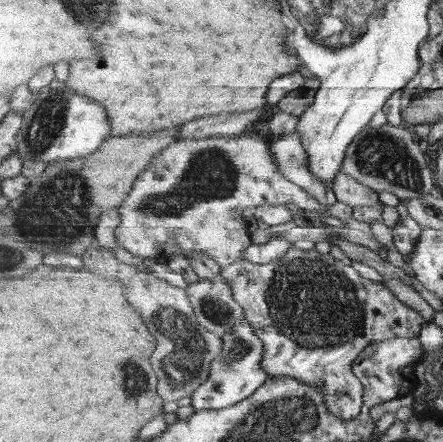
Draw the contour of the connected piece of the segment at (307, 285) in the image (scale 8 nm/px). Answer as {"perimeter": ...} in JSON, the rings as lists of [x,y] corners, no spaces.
{"perimeter":[[[292,248],[286,255],[281,258],[275,259],[270,263],[260,264],[252,263],[246,259],[240,260],[226,267],[221,268],[221,276],[231,284],[232,293],[234,299],[242,305],[245,309],[245,315],[249,319],[249,322],[255,327],[257,334],[262,338],[262,341],[266,346],[265,361],[262,362],[262,367],[268,372],[269,377],[288,377],[302,380],[302,383],[310,385],[310,387],[316,387],[320,389],[326,397],[324,397],[324,403],[328,407],[330,413],[342,417],[346,421],[352,421],[352,419],[358,419],[358,415],[362,413],[362,407],[364,407],[364,386],[353,372],[353,363],[357,362],[358,356],[365,350],[371,343],[379,342],[385,339],[394,338],[418,338],[421,334],[423,325],[427,323],[421,313],[418,313],[415,309],[406,305],[401,299],[398,299],[393,291],[382,284],[378,284],[372,279],[365,279],[360,277],[360,273],[350,267],[348,271],[340,271],[342,262],[339,260],[339,256],[336,253],[322,253],[319,249],[314,250],[299,250]]]}

